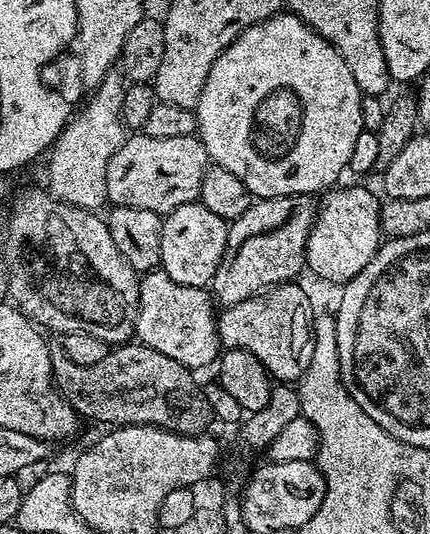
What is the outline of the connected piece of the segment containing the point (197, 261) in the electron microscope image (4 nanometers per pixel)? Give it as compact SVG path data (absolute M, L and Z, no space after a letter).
M198 200L174 208L169 214L163 215L163 220L164 254L160 258L160 266L170 276L170 280L178 284L207 287L227 248L229 223L222 216L214 216L214 212L210 212L210 208Z

